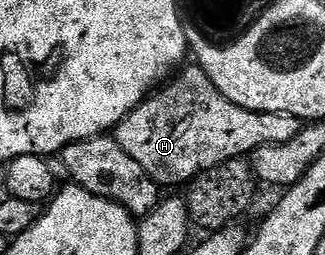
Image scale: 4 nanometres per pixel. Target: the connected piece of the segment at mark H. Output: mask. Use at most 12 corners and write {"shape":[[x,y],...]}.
{"shape":[[184,68],[115,129],[158,186],[288,142],[256,112]]}

